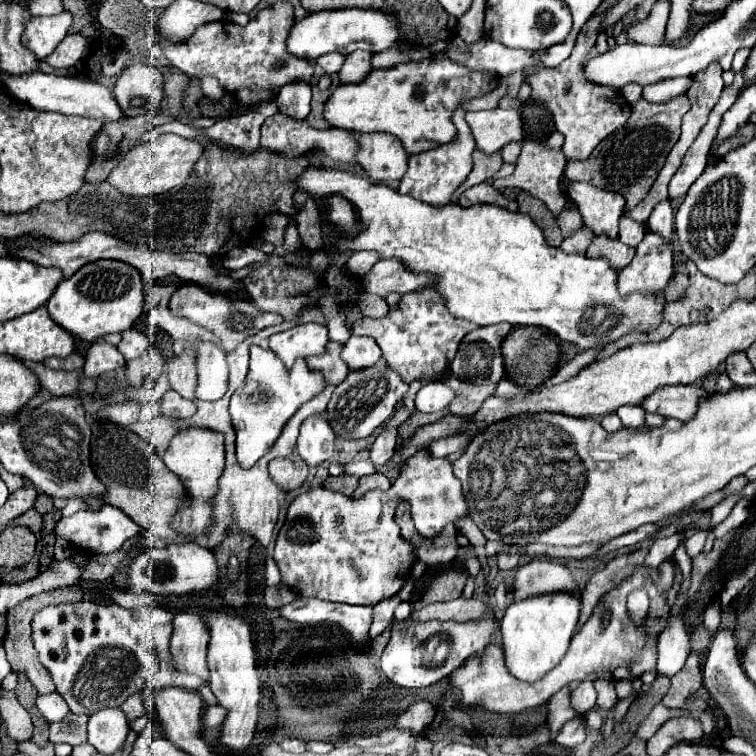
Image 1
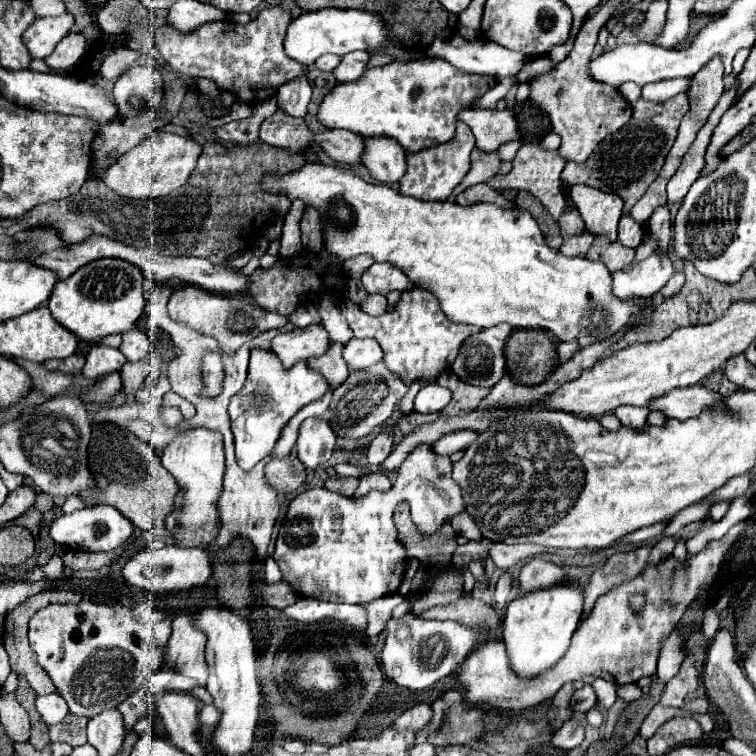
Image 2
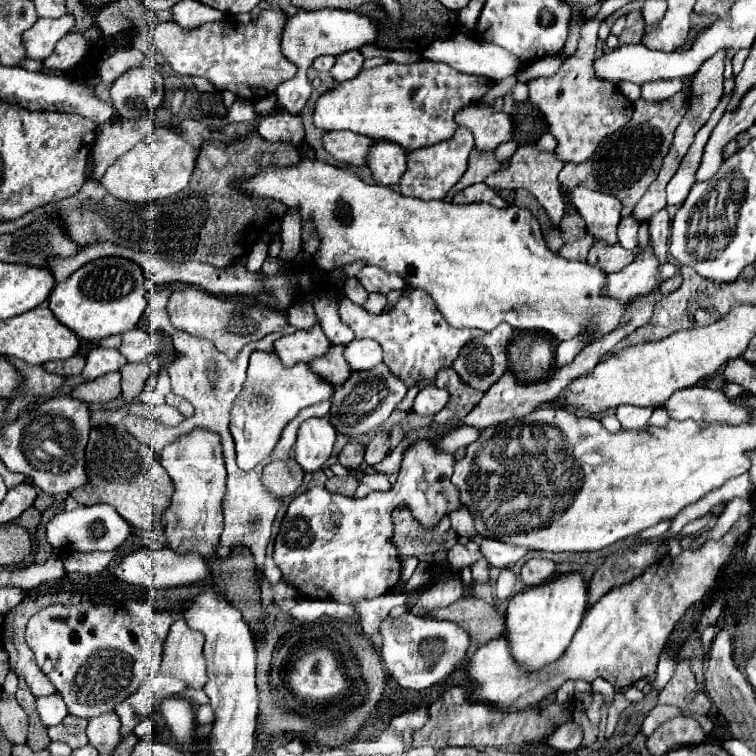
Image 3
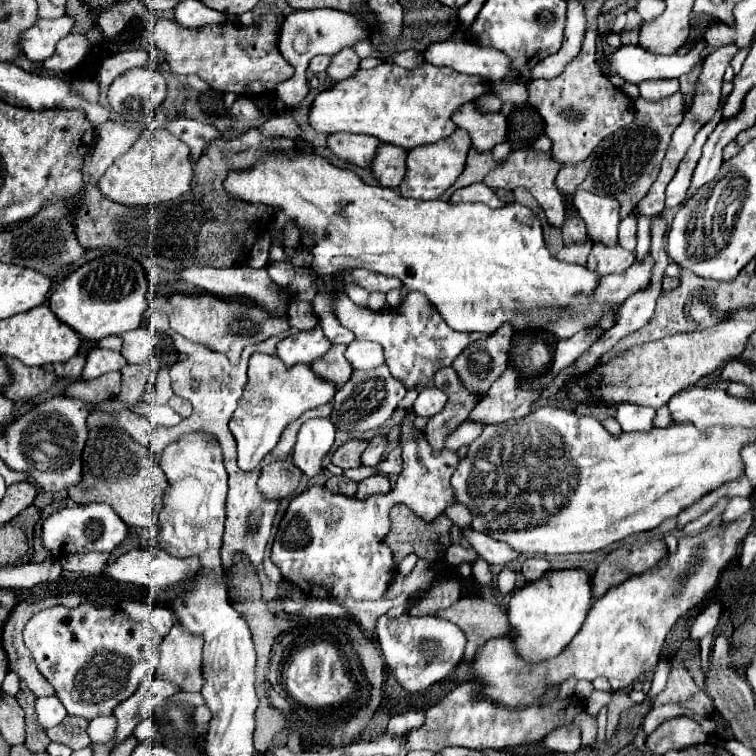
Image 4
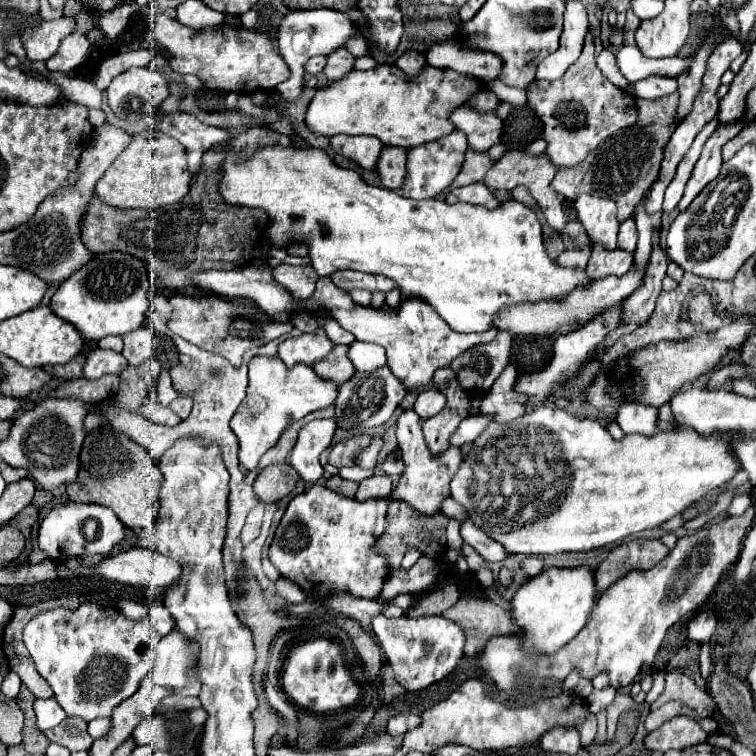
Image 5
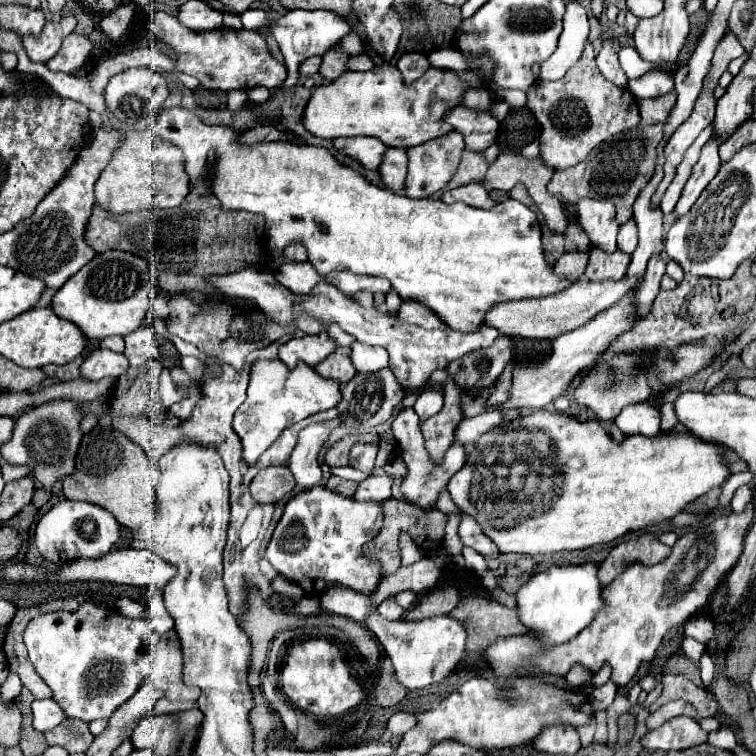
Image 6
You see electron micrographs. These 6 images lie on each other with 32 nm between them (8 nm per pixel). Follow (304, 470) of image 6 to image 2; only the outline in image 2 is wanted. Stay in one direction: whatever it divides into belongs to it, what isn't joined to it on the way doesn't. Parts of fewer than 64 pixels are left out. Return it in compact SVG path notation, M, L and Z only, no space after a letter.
M308 418L300 426L298 442L296 442L296 454L298 460L308 468L314 470L328 462L332 456L336 442L336 434L332 432L330 424L322 418Z

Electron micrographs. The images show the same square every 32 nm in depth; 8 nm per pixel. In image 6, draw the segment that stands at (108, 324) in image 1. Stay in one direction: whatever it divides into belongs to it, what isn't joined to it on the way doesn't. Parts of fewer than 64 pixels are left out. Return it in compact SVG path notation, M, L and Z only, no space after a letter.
M110 250L96 254L92 264L86 264L76 276L72 276L52 298L52 310L82 328L86 338L104 340L108 336L126 336L142 326L150 310L150 292L154 288L154 270L148 260Z

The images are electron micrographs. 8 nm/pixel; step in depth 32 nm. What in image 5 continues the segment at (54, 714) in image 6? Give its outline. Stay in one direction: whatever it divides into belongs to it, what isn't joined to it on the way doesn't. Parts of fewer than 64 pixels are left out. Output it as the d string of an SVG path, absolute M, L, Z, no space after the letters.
M54 698L36 700L34 712L36 712L36 728L40 728L42 732L58 726L66 718L66 712L62 710L62 706Z

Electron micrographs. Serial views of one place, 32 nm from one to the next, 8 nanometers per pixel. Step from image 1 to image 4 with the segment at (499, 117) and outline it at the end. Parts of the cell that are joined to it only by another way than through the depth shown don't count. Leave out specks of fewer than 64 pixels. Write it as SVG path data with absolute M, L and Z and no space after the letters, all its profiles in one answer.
M466 104L460 110L456 110L452 114L452 122L458 128L464 128L470 134L472 140L472 148L480 150L480 152L488 152L492 150L496 144L504 142L506 138L506 118L502 114L494 114L494 112L486 112L476 108L474 104Z

